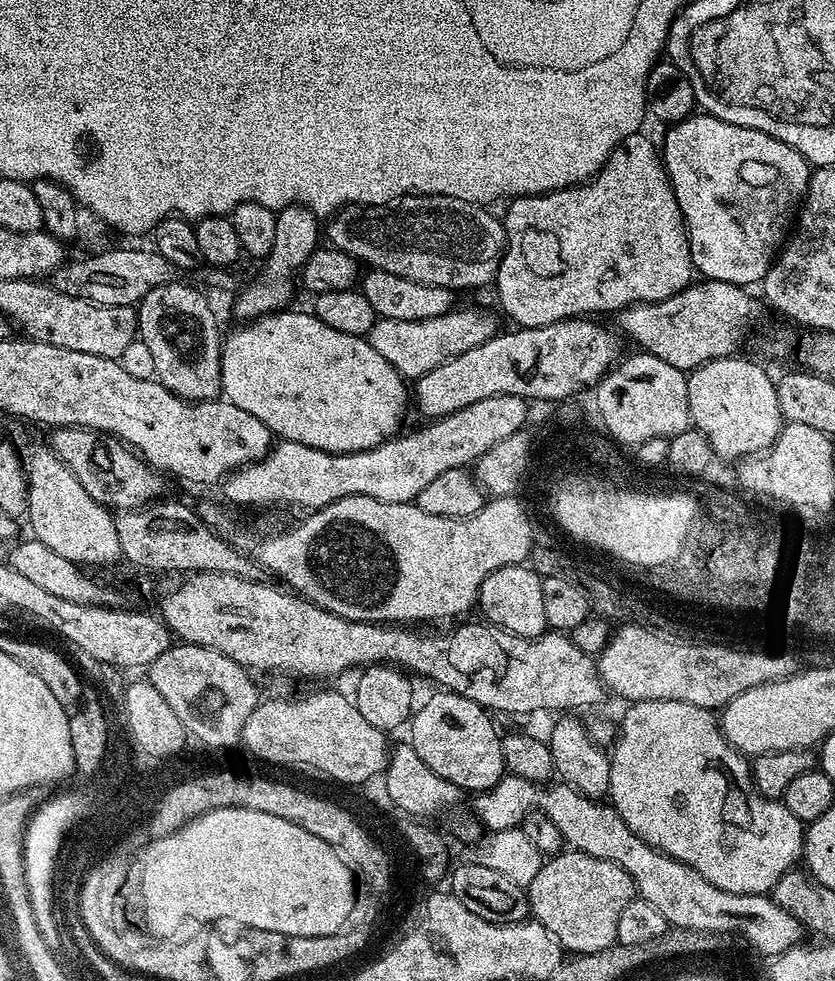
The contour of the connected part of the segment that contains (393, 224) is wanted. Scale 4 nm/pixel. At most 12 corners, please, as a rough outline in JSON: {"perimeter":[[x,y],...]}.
{"perimeter":[[453,196],[345,204],[331,247],[453,290],[495,281],[506,243]]}

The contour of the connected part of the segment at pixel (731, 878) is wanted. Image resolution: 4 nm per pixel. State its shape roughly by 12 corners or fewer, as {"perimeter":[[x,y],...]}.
{"perimeter":[[637,700],[608,796],[718,890],[762,896],[806,824],[713,709]]}

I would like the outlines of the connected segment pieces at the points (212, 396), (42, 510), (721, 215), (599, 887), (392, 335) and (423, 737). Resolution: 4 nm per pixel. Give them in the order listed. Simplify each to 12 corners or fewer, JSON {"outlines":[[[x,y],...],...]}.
{"outlines":[[[196,288],[136,308],[155,379],[193,402],[221,395],[222,331]],[[30,445],[26,521],[81,566],[121,559],[113,513]],[[707,114],[662,163],[693,269],[759,285],[808,159]],[[545,859],[531,915],[572,954],[617,943],[637,895],[622,865]],[[459,308],[422,322],[377,319],[370,333],[415,382],[497,336]],[[436,690],[410,717],[418,758],[465,793],[506,774],[489,709]]]}

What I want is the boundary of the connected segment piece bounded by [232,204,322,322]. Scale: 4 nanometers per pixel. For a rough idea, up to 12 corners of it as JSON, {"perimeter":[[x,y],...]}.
{"perimeter":[[304,204],[276,212],[274,250],[235,293],[251,322],[289,307],[322,240]]}

